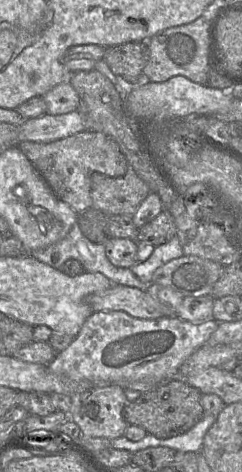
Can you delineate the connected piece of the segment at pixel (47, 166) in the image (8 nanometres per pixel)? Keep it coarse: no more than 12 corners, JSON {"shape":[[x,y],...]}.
{"shape":[[85,130],[17,147],[77,214],[94,173],[130,172],[117,143]]}

